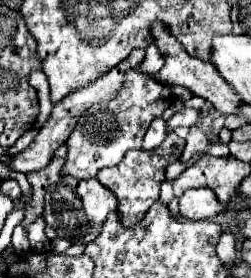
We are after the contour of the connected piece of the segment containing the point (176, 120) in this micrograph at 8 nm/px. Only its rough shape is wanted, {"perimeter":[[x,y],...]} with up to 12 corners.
{"perimeter":[[178,109],[168,119],[168,131],[192,127],[204,113],[200,109]]}

